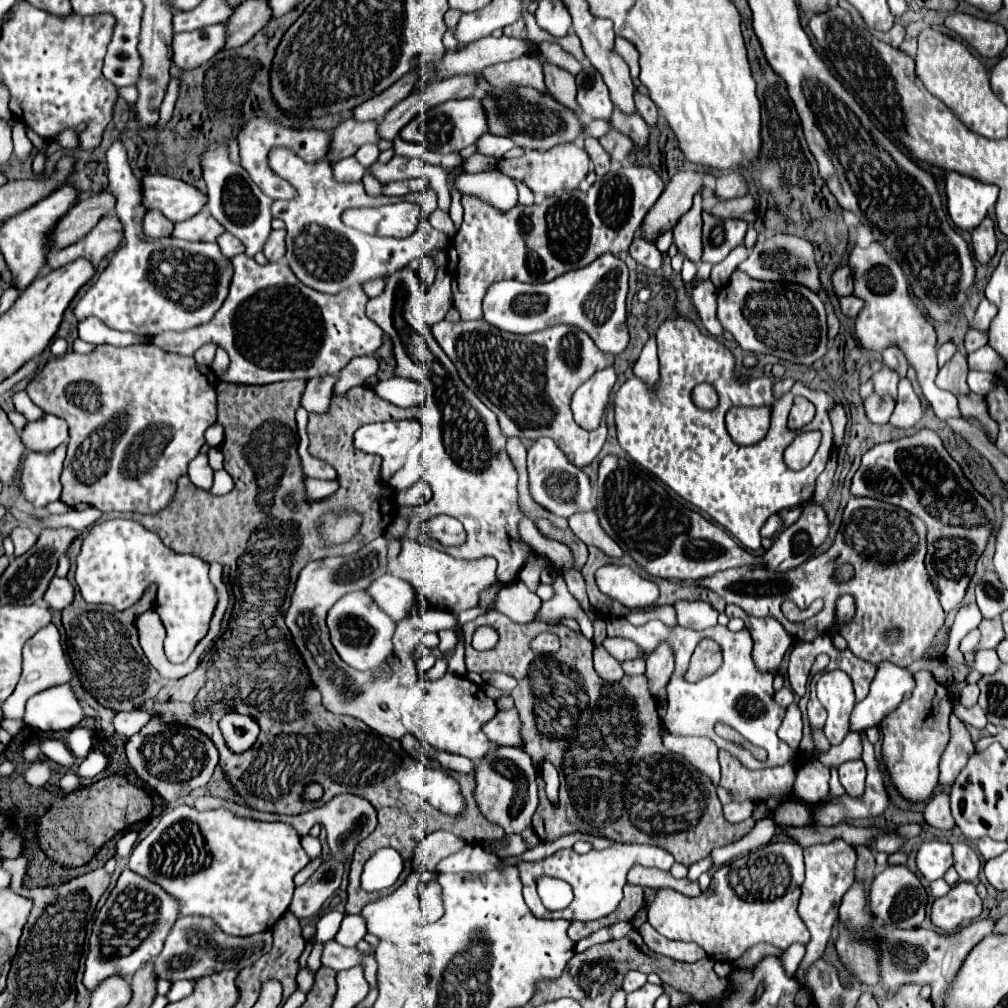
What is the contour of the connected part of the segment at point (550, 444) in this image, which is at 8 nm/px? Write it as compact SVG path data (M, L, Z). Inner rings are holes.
M537 439L531 445L527 453L527 469L529 469L529 489L533 499L539 505L547 507L551 513L569 517L575 511L587 511L593 507L589 501L591 499L589 477L567 461L567 457L553 439Z

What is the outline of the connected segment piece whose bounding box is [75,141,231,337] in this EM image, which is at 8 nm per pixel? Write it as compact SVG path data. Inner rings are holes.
M121 141L107 151L109 191L117 197L117 217L125 227L123 245L115 251L109 267L75 307L79 321L99 317L107 327L153 337L163 331L183 331L207 323L223 305L231 271L217 243L191 243L175 237L151 239L143 233L143 189L133 175Z

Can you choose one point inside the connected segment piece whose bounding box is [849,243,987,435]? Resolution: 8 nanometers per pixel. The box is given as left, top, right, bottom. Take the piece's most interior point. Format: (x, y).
(891, 317)

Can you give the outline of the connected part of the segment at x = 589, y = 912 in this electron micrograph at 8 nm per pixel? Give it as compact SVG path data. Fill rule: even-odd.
M613 843L611 847L603 851L589 851L587 855L579 855L573 849L561 849L553 853L551 857L545 857L541 861L523 861L519 863L521 871L521 881L523 881L523 895L527 907L533 911L535 917L541 919L581 919L581 921L591 921L591 919L601 919L603 915L609 915L621 901L621 891L627 883L627 873L633 865L641 867L657 867L669 871L673 865L673 855L661 847L655 845L639 845L639 843ZM541 875L557 877L563 881L569 881L573 887L575 899L571 905L563 911L549 911L543 907L543 903L537 897L537 887L535 879Z

